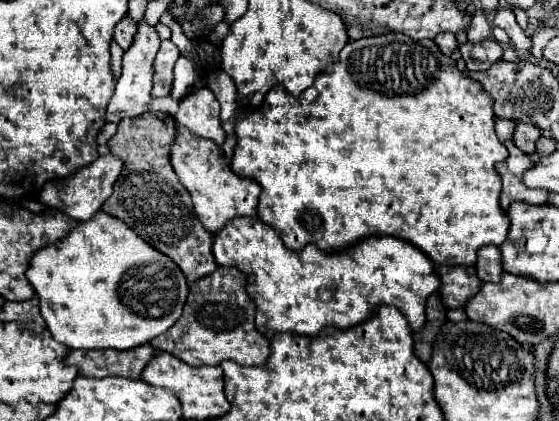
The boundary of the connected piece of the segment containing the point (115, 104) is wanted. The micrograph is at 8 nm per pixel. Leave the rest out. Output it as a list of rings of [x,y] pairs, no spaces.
[[[141,20],[137,24],[137,32],[135,32],[135,38],[133,38],[133,44],[125,50],[123,54],[123,74],[117,82],[117,90],[107,106],[107,120],[109,122],[119,122],[121,118],[129,116],[137,116],[137,114],[143,114],[143,112],[167,112],[171,116],[175,116],[177,112],[177,100],[173,98],[153,98],[151,96],[151,80],[153,80],[153,60],[155,60],[155,54],[159,50],[159,34],[155,30],[155,26],[149,26],[145,20]]]

